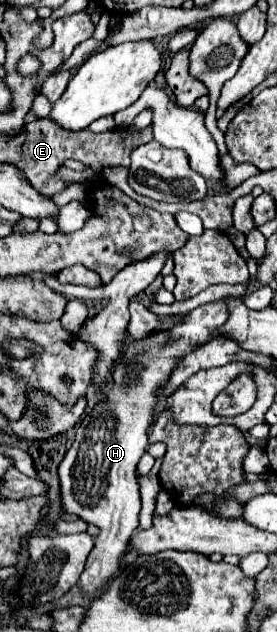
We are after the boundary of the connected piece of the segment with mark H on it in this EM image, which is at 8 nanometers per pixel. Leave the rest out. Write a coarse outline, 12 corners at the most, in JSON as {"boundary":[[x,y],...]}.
{"boundary":[[228,301],[130,343],[58,475],[64,511],[100,527],[78,583],[116,577],[138,529],[136,465],[178,361]]}

